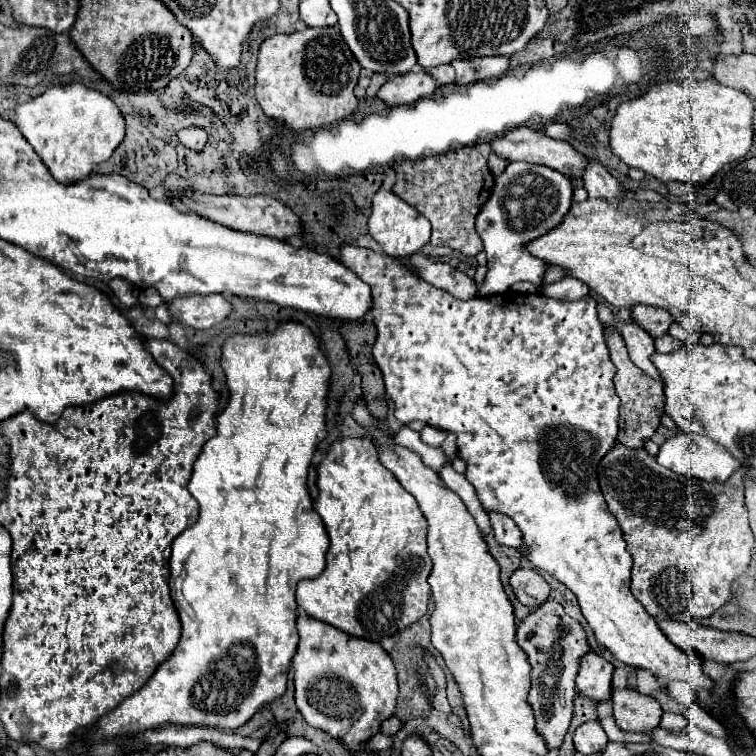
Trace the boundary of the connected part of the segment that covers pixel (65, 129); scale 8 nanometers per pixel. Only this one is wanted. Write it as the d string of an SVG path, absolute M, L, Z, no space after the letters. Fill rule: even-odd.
M77 81L49 85L45 93L17 105L15 123L51 175L61 183L73 183L87 177L99 163L107 161L125 139L125 117L113 99Z

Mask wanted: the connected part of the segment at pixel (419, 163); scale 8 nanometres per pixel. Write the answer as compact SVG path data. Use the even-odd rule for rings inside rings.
M461 147L443 155L403 161L397 167L393 193L431 221L431 245L449 245L465 257L475 257L483 251L483 243L475 231L475 215L491 195L493 181L495 179L487 169L485 155L477 147Z

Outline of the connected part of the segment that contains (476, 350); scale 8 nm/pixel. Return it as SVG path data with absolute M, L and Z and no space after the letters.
M343 245L339 261L345 267L349 267L351 271L355 271L357 277L371 287L371 293L373 293L373 311L371 313L375 315L375 325L377 325L377 333L379 333L377 341L373 345L373 357L383 373L387 395L395 403L395 417L403 425L409 425L411 421L423 421L431 427L437 427L443 431L453 431L457 435L459 457L467 465L465 477L475 487L475 493L477 493L483 509L487 513L491 513L491 511L503 513L515 521L515 525L523 533L523 543L525 543L523 555L535 567L547 571L551 577L561 581L577 597L581 613L587 619L589 627L593 629L595 639L603 647L607 647L615 655L615 659L619 659L621 663L625 663L629 667L651 671L661 689L667 689L669 683L673 683L675 679L685 681L691 687L691 691L695 693L695 697L699 697L699 693L705 693L705 701L703 701L705 709L723 711L725 705L723 705L721 697L713 695L713 681L705 675L701 659L695 655L687 655L687 651L679 651L679 647L675 647L663 635L663 631L659 629L655 619L651 615L647 615L643 605L629 591L629 579L631 579L629 575L631 575L633 559L627 553L627 547L623 541L623 531L621 531L617 519L607 509L605 499L599 491L599 483L597 483L597 465L599 465L601 457L615 445L617 419L619 419L619 397L615 395L615 383L613 383L615 365L611 363L611 353L609 353L607 337L605 337L605 325L601 323L599 313L597 313L597 301L591 295L587 295L587 299L579 299L579 301L559 301L559 299L545 297L543 293L517 295L513 291L509 295L507 293L493 295L493 299L491 297L475 297L475 299L461 301L461 299L455 299L445 289L433 287L431 283L423 281L417 273L411 273L397 259L391 259L389 255L383 255L383 253L375 253L373 249L365 249L365 247L357 247L357 245Z

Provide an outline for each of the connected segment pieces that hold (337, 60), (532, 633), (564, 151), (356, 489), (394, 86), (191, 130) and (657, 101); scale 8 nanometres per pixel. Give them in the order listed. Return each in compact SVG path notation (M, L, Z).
M307 27L291 35L269 37L261 43L255 97L267 117L281 119L293 131L321 129L355 113L357 97L353 89L359 73L361 65L337 27Z
M545 601L543 605L539 605L531 615L527 615L519 623L519 627L517 627L517 643L527 653L529 663L533 667L533 671L531 671L529 705L531 705L533 715L535 715L535 731L545 739L545 747L549 751L557 749L563 743L563 737L565 737L565 733L569 729L571 715L573 715L573 701L575 701L575 695L577 695L575 679L577 679L577 673L579 673L579 659L583 655L587 655L587 651L591 651L591 647L589 647L589 643L585 639L585 631L583 631L583 627L575 619L571 619L563 611L563 607L559 603Z
M519 127L519 129L513 129L509 131L505 137L499 137L495 141L489 143L491 149L509 159L509 161L527 161L527 163L539 163L539 165L547 165L551 169L557 169L559 173L571 177L571 179L581 179L583 177L583 171L587 169L587 163L589 159L579 153L577 149L573 149L567 141L559 141L559 139L549 139L547 135L543 135L541 131L533 131L529 127Z
M345 437L335 441L329 447L327 457L319 463L317 475L319 497L313 507L325 523L331 543L325 571L317 579L305 579L297 585L297 605L305 615L333 625L353 637L367 641L383 641L393 637L417 623L427 611L427 577L431 573L431 557L427 555L425 543L427 519L423 519L415 497L403 489L387 467L383 467L377 445L367 437Z
M409 71L405 75L395 75L389 79L379 91L377 97L385 105L411 105L423 97L431 97L431 93L437 89L437 83L431 79L427 71Z
M185 127L177 133L179 143L191 151L201 151L207 143L207 133L201 127Z
M715 79L659 83L653 85L645 95L625 101L617 107L609 129L611 149L623 163L643 169L647 175L653 175L659 181L683 181L692 186L702 185L705 181L710 181L723 165L747 155L755 137L753 113L753 103L743 91L725 87Z

